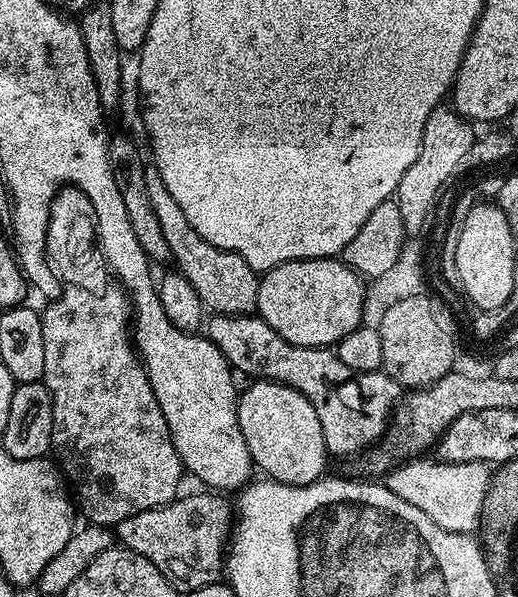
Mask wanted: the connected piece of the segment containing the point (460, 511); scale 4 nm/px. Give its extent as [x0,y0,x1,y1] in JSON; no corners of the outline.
[385,458,491,532]

